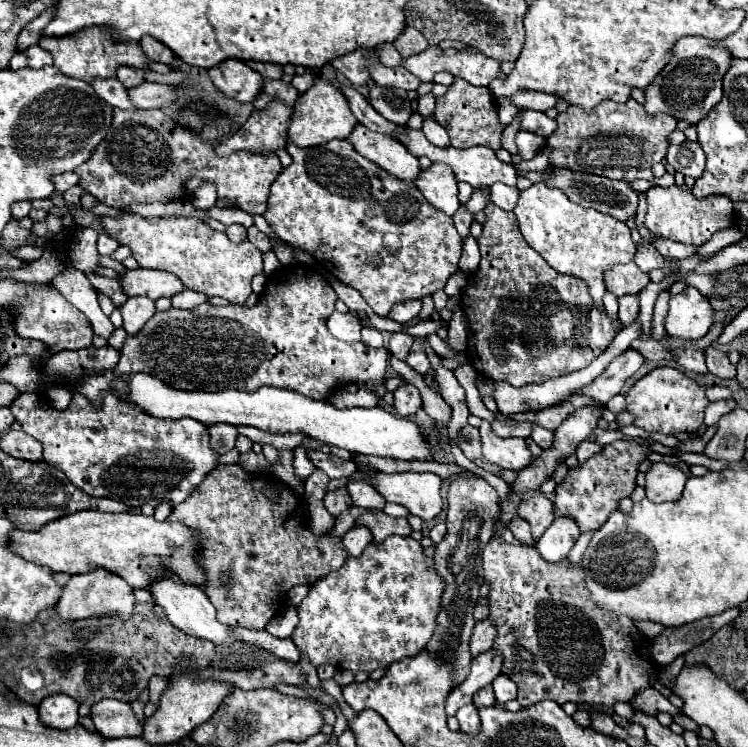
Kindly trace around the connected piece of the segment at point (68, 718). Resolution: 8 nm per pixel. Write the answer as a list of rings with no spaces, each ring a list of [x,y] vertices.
[[[68,694],[46,696],[40,702],[38,712],[40,720],[50,728],[68,730],[78,724],[78,702],[74,702],[74,698],[70,698]]]

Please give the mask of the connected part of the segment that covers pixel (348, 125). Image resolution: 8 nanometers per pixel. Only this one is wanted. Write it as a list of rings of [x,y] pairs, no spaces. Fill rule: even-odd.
[[[320,78],[294,104],[286,136],[288,136],[288,142],[292,142],[292,144],[296,144],[300,148],[312,148],[312,146],[326,144],[326,142],[330,142],[334,138],[346,138],[356,124],[358,124],[358,120],[352,114],[352,110],[348,106],[348,100],[338,90],[338,86],[334,86],[328,80]]]

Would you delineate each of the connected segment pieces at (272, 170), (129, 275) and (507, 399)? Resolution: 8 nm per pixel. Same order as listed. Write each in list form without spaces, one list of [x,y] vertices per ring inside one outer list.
[[[118,110],[102,146],[74,170],[80,176],[80,186],[112,208],[148,202],[172,202],[190,198],[192,192],[206,180],[218,186],[218,198],[232,198],[248,214],[264,214],[270,186],[282,172],[276,154],[250,154],[240,150],[230,156],[216,156],[210,142],[202,142],[186,128],[166,118],[160,110]]]
[[[144,268],[126,270],[124,274],[120,274],[120,286],[128,298],[146,296],[150,300],[172,298],[184,288],[174,274],[160,270],[144,270]]]
[[[612,342],[612,344],[608,346],[608,350],[606,350],[602,356],[598,356],[596,360],[593,360],[592,364],[586,366],[584,370],[576,370],[576,372],[572,372],[572,374],[566,374],[566,376],[560,376],[560,378],[552,378],[552,380],[548,380],[548,382],[544,382],[544,384],[530,384],[530,386],[514,388],[514,386],[510,386],[508,382],[494,382],[494,400],[496,400],[496,404],[498,404],[498,412],[502,412],[502,414],[518,414],[518,412],[528,412],[528,410],[548,408],[548,406],[552,406],[556,400],[560,400],[560,398],[572,394],[574,390],[578,390],[578,388],[590,384],[590,382],[592,382],[596,376],[600,376],[600,374],[606,370],[606,366],[608,366],[616,356],[620,356],[622,352],[624,352],[624,344],[622,344],[622,342]]]

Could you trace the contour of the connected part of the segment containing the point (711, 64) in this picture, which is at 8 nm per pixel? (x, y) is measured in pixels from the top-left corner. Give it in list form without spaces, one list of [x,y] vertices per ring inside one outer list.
[[[686,36],[676,42],[674,56],[654,80],[652,86],[646,90],[646,104],[648,112],[666,112],[674,114],[676,120],[686,120],[690,124],[698,124],[710,108],[714,108],[722,98],[722,78],[730,68],[732,54],[716,40],[700,38],[700,36]]]

